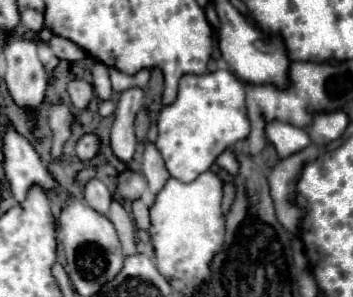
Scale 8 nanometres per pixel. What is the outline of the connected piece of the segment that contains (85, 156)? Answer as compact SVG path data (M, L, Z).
M84 134L76 144L76 156L82 162L90 162L100 150L100 140L96 134Z

